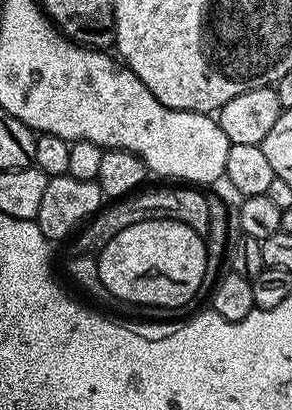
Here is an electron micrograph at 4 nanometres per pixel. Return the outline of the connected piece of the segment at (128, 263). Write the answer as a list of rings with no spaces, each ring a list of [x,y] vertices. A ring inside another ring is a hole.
[[[147,220],[143,224],[131,224],[131,228],[123,228],[119,236],[100,247],[96,259],[99,280],[103,288],[117,298],[118,303],[158,305],[159,302],[163,309],[175,309],[188,307],[188,302],[197,293],[202,293],[207,256],[206,239],[195,232],[195,228],[187,228],[187,224],[179,224],[175,220]]]

